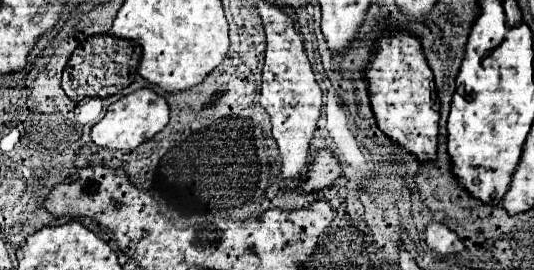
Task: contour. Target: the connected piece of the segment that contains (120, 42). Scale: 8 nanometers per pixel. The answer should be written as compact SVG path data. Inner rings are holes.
M93 35L87 37L69 57L63 69L61 87L65 95L73 101L81 101L85 97L109 97L133 83L139 61L141 61L139 43L129 39L117 39L113 35Z

